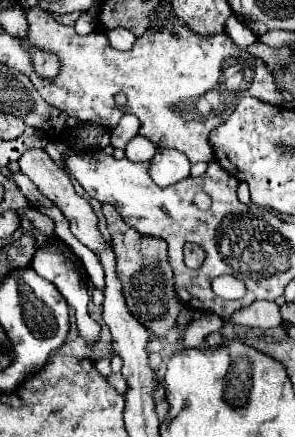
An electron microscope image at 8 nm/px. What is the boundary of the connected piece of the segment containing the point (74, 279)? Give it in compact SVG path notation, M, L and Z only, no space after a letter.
M45 243L41 249L37 249L33 261L31 261L31 267L43 275L47 281L51 281L59 291L61 295L69 301L69 305L75 309L75 319L77 319L77 327L79 327L79 335L83 339L89 339L89 343L97 341L99 339L99 323L95 323L88 313L89 293L87 293L87 273L83 269L83 263L81 259L63 243Z

